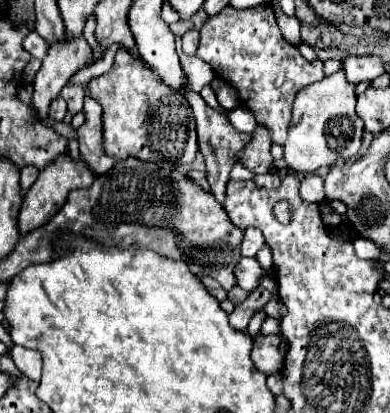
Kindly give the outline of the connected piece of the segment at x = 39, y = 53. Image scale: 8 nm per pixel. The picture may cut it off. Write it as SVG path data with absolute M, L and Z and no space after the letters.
M31 31L31 33L25 37L23 47L25 47L33 57L37 57L37 59L43 59L43 57L47 55L47 49L49 49L49 45L43 43L43 37L39 37L39 33L35 33L35 31Z

